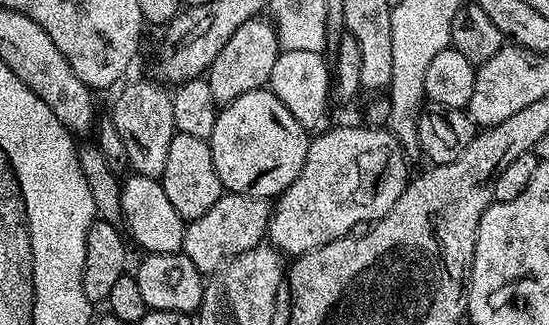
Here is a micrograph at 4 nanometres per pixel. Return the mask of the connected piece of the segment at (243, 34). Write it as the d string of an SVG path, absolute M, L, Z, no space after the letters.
M256 18L245 22L245 26L240 26L233 33L233 38L229 38L225 46L221 46L221 54L217 54L217 58L205 73L216 105L233 102L241 98L241 94L249 94L249 90L268 87L273 64L277 61L280 51L279 36L270 19Z

